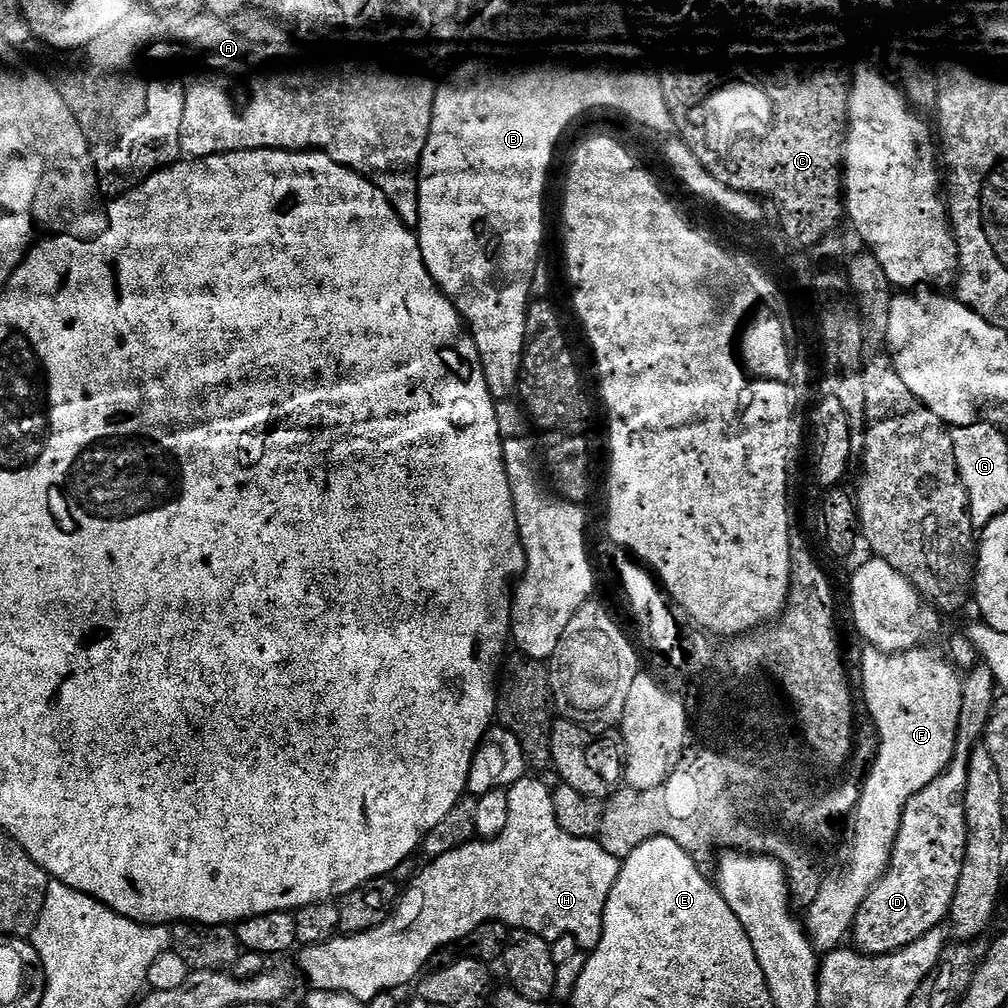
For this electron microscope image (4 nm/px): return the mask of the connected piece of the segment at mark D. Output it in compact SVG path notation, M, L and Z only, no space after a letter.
M983 662L977 663L971 672L963 677L960 689L962 702L958 714L957 740L952 759L944 767L944 772L930 782L910 802L906 802L904 813L900 819L900 829L892 847L892 856L888 860L888 869L884 876L868 891L867 898L856 911L856 921L852 923L851 939L856 939L855 947L869 956L882 956L885 952L894 952L904 948L910 942L922 938L930 930L941 927L949 919L952 911L952 899L958 886L958 878L964 865L964 851L968 841L968 823L964 809L964 795L968 781L970 754L983 741L984 727L988 725L992 703L995 702L998 685L994 674Z

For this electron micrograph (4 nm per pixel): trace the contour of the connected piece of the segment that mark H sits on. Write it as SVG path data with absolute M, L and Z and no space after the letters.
M529 774L519 780L517 784L512 785L510 789L510 822L506 822L506 830L502 830L500 836L494 837L493 840L473 839L471 842L462 845L460 848L450 850L446 854L435 857L428 865L421 870L416 876L416 881L408 888L408 893L399 897L398 903L391 916L378 925L377 928L371 928L365 932L354 932L351 934L337 934L332 939L327 940L324 944L309 944L299 949L300 956L304 959L304 964L308 967L308 980L312 983L311 987L315 990L334 990L335 992L345 992L354 998L365 1002L371 1002L378 998L379 995L389 993L391 990L397 990L403 984L408 984L417 979L425 971L424 963L435 954L439 948L444 948L447 944L455 945L463 940L470 930L474 930L480 924L488 920L498 920L502 924L507 924L509 929L523 930L538 934L543 940L556 942L559 936L564 936L569 932L577 940L579 947L584 950L591 950L598 946L598 942L604 933L604 911L606 902L610 898L610 890L620 873L621 857L611 856L599 842L599 839L578 838L574 834L568 834L562 830L558 824L558 818L554 816L554 798L552 797L553 789L547 788L540 780L535 780L535 775Z

